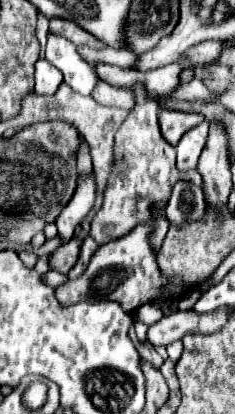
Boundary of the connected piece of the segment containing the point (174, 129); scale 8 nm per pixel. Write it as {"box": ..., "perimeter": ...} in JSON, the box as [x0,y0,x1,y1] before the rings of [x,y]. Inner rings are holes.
{"box":[160,110,204,144],"perimeter":[[[160,110],[160,128],[162,136],[170,144],[178,144],[178,140],[194,126],[204,122],[202,114],[190,114],[190,112],[176,112],[176,110]]]}

